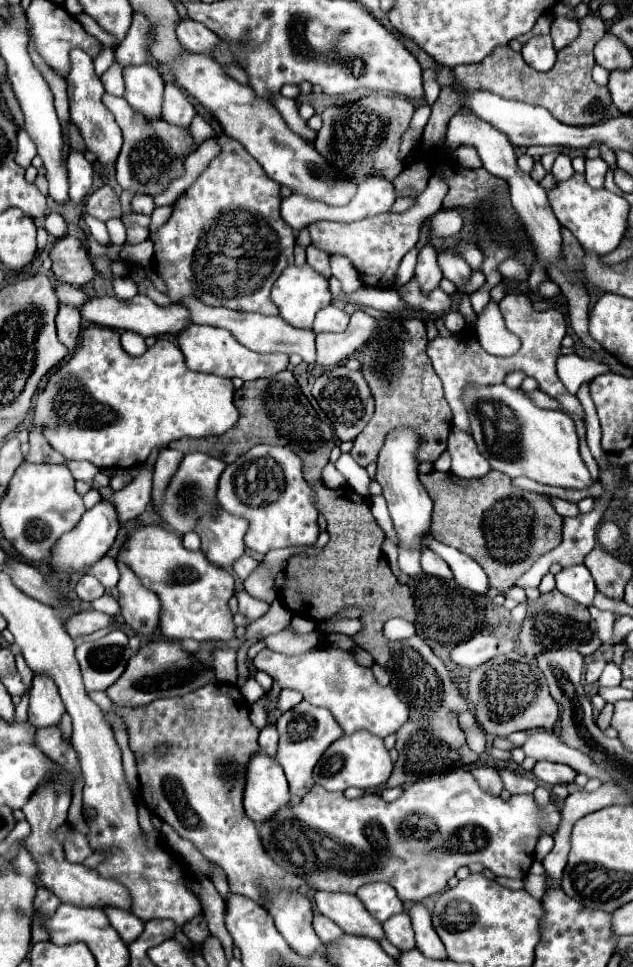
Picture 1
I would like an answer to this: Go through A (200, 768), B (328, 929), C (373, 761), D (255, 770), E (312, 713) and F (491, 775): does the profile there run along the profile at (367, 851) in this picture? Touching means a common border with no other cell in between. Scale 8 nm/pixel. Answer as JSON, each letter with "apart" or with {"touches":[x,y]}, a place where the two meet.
{"A":{"touches":[272,858]},"B":"apart","C":{"touches":[327,789]},"D":{"touches":[274,814]},"E":{"touches":[307,791]},"F":{"touches":[479,785]}}

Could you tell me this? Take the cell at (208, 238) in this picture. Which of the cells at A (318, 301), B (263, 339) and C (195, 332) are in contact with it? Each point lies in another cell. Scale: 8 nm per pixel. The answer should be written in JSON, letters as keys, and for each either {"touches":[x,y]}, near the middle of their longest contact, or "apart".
{"A":{"touches":[273,285]},"B":{"touches":[228,308]},"C":"apart"}

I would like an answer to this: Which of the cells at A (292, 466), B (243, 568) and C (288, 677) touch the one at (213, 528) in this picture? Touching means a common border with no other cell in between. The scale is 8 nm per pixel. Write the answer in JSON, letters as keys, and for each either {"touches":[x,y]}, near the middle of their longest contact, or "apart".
{"A":{"touches":[241,518]},"B":{"touches":[236,560]},"C":"apart"}

